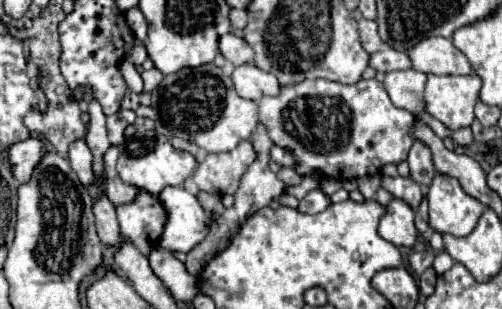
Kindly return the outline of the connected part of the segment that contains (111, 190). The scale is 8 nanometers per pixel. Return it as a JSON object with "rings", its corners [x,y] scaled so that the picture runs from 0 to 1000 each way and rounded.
{"rings":[[[219,479],[207,505],[207,531],[211,531],[211,634],[219,641],[219,654],[227,667],[243,667],[263,654],[275,634],[275,608],[255,602],[239,583],[235,557],[231,557],[231,511],[235,511],[235,479]]]}

